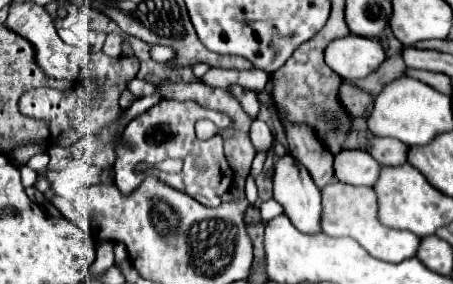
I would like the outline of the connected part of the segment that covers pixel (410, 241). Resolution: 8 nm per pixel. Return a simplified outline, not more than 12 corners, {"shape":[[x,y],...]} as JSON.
{"shape":[[372,187],[322,189],[322,233],[400,263],[420,239],[380,225]]}

